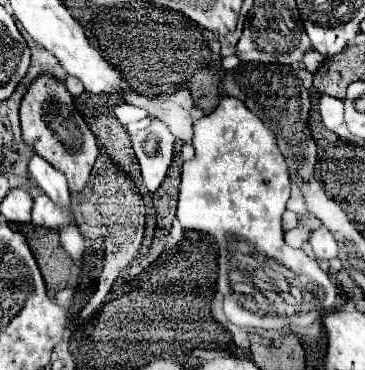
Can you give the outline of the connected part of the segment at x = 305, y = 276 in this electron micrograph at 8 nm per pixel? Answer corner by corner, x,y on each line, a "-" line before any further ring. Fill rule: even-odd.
224,96
212,114
194,124
192,144
196,156
182,164
176,216
184,228
212,234
218,242
216,286
224,296
224,314
228,320
242,328
284,330
290,326
310,326
326,312
332,312
338,296
336,284
314,258
284,242
282,214
290,196
290,176
274,134
240,100

